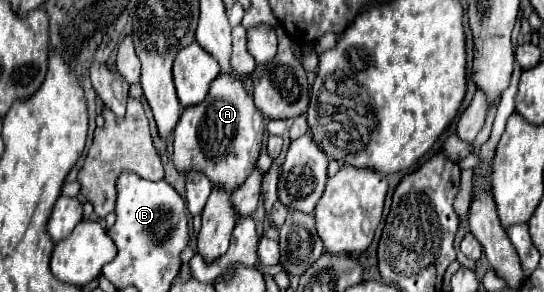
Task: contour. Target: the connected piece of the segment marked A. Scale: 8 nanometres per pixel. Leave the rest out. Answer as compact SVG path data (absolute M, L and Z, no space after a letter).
M220 74L211 83L208 98L196 106L188 106L182 112L174 128L172 156L178 172L200 170L212 180L212 184L226 190L238 188L250 176L260 154L264 116L246 94L244 83L247 75L242 76L242 80L232 80L228 75Z

